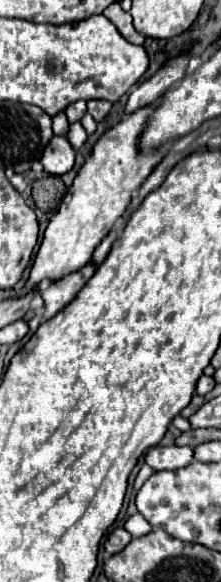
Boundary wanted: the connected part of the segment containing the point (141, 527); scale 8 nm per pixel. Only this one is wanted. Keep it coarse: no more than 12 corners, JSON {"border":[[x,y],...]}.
{"border":[[140,515],[126,521],[132,537],[142,537],[152,531],[150,523]]}

